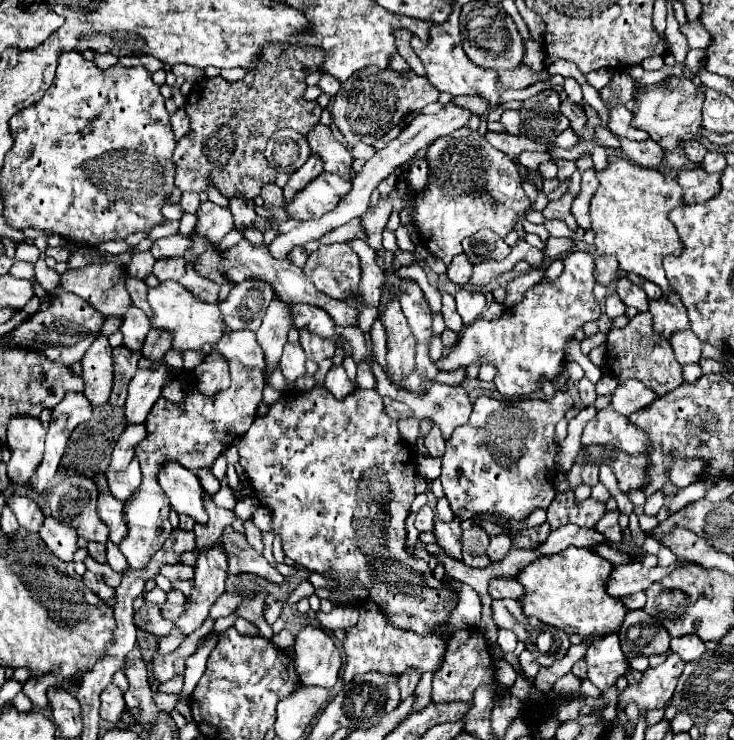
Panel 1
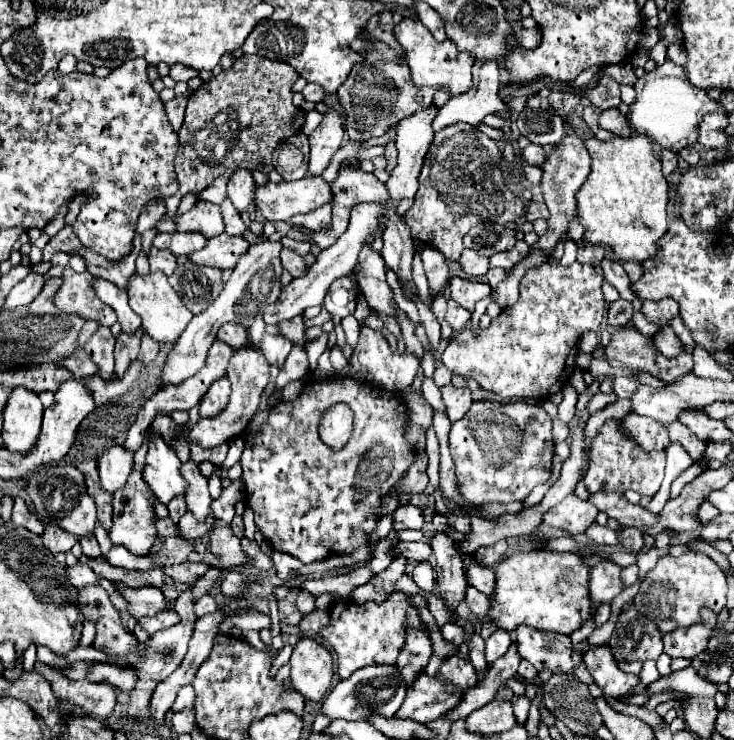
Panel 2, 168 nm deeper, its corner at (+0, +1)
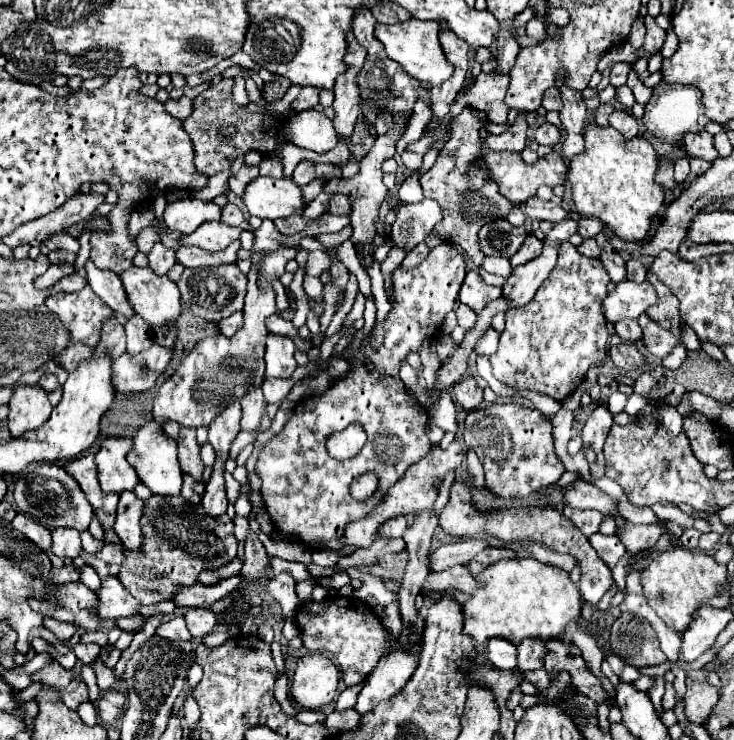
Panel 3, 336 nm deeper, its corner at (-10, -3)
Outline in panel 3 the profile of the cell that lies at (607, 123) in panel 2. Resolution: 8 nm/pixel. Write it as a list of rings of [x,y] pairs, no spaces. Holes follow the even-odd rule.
[[[615,110],[615,112],[611,114],[611,118],[609,118],[609,124],[611,124],[615,130],[619,130],[625,138],[635,138],[635,136],[639,136],[639,124],[637,124],[637,120],[635,120],[631,114],[627,114],[625,110]]]

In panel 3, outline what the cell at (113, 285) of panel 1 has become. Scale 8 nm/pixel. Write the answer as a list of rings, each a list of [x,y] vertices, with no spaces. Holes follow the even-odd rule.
[[[89,286],[73,294],[51,294],[47,296],[45,306],[59,316],[71,342],[83,342],[91,348],[99,344],[99,326],[103,320],[113,316],[113,310],[103,304]]]

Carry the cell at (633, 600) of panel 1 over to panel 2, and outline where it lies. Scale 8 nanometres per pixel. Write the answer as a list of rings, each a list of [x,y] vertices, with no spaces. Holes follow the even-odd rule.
[[[602,603],[596,610],[594,614],[594,622],[596,627],[601,627],[607,622],[611,613],[611,603]]]

